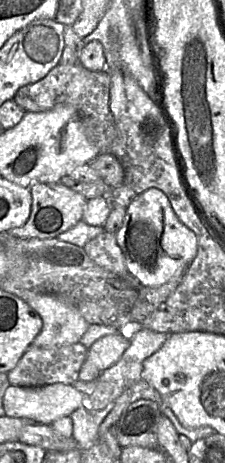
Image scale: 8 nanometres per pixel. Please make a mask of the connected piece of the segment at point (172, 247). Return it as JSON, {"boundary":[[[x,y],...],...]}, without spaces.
{"boundary":[[[149,188],[136,196],[127,207],[123,224],[115,235],[124,254],[129,275],[135,277],[141,286],[158,287],[172,279],[182,278],[187,267],[197,255],[196,234],[179,220],[168,197],[158,188]]]}

